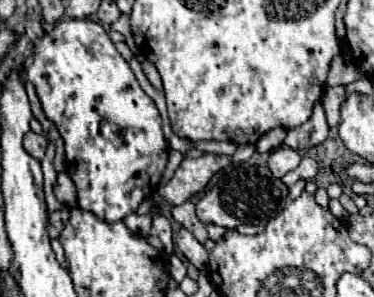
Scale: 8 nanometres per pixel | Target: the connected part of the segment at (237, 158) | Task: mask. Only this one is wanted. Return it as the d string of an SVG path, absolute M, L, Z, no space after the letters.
M242 144L237 146L237 150L232 156L233 163L242 163L251 158L255 152L255 146L252 144Z

